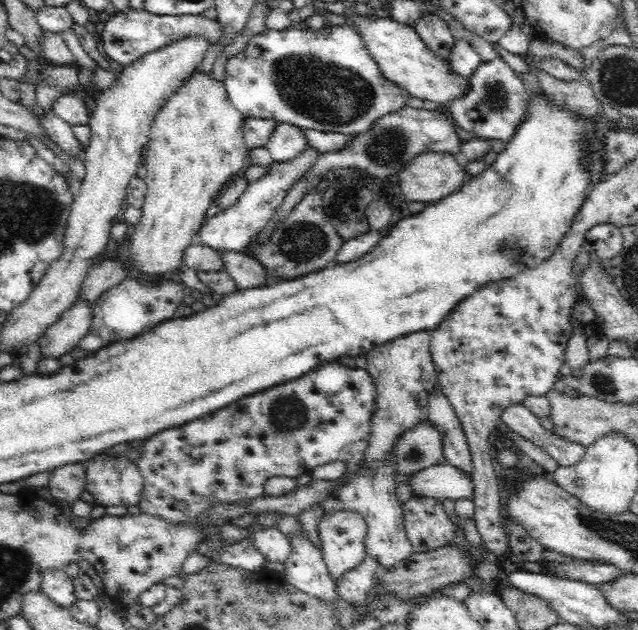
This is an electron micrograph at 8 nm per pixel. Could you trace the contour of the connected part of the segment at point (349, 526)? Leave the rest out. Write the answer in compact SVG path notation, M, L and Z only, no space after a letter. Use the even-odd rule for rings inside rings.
M335 510L333 514L324 512L317 522L317 536L321 542L323 560L329 569L329 575L335 582L340 574L357 566L358 562L366 556L366 537L369 533L369 524L359 513L351 510Z

